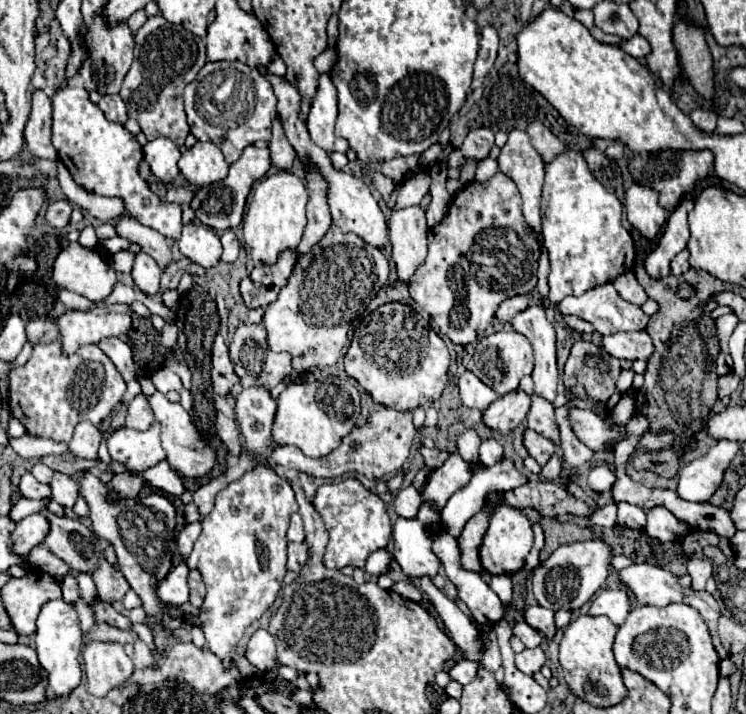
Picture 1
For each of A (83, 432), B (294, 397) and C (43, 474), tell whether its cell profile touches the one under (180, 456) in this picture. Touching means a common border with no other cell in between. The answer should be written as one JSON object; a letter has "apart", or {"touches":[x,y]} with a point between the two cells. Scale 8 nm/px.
{"A":"apart","B":"apart","C":"apart"}

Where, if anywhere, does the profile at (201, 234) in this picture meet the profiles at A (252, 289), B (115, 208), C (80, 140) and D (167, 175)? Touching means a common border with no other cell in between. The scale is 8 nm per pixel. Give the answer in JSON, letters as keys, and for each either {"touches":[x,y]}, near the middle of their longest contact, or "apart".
{"A":"apart","B":"apart","C":{"touches":[181,233]},"D":"apart"}

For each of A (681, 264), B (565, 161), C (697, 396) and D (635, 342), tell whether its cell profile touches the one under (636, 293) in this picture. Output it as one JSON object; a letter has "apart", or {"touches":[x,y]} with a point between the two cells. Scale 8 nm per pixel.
{"A":"apart","B":{"touches":[622,274]},"C":{"touches":[640,284]},"D":"apart"}

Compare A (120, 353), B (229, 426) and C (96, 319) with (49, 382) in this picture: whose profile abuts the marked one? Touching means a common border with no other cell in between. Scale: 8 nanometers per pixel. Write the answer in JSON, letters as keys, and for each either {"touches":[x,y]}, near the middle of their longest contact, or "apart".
{"A":{"touches":[112,362]},"B":"apart","C":{"touches":[75,350]}}

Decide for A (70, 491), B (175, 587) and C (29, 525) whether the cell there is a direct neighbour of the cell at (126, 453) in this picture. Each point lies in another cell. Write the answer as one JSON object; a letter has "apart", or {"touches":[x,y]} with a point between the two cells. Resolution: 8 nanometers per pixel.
{"A":"apart","B":"apart","C":"apart"}

